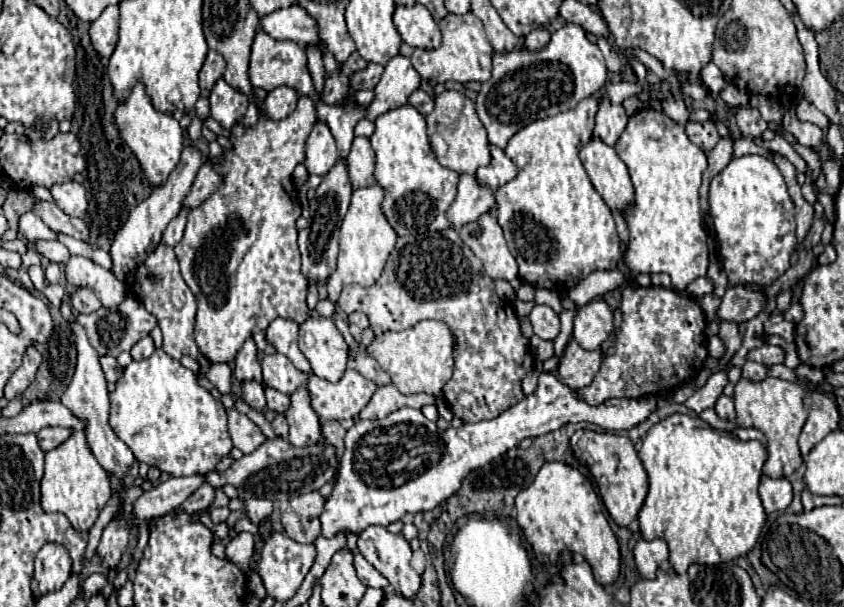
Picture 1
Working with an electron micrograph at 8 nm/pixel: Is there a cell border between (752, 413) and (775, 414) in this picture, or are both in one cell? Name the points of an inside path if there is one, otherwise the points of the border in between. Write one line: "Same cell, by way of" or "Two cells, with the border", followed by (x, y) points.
Same cell, by way of (763, 409)

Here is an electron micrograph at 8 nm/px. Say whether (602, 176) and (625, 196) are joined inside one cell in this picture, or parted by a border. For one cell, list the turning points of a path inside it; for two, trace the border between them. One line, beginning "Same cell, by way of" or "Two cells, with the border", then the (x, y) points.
Same cell, by way of (609, 192)

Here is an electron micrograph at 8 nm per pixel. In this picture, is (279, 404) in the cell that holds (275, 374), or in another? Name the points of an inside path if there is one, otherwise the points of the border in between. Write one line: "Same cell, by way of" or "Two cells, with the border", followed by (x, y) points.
Two cells, with the border (266, 388), (270, 387), (276, 389), (277, 391), (280, 391), (281, 393), (285, 393), (285, 395), (290, 396)

